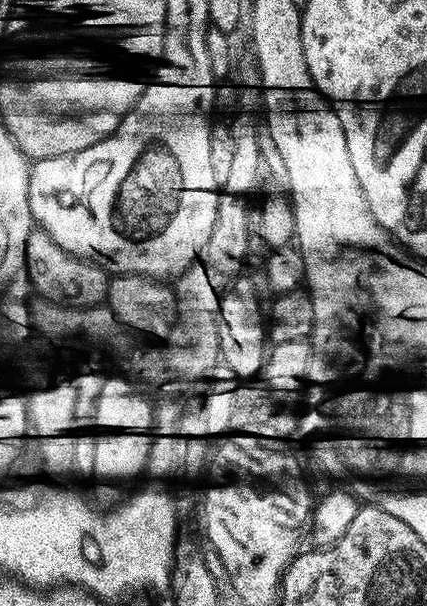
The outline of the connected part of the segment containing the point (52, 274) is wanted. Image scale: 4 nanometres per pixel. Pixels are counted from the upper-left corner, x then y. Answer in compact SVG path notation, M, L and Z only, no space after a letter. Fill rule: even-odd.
M33 227L26 239L23 272L38 297L56 305L65 305L67 309L93 309L103 306L108 300L109 270L95 260L75 257L58 247L58 243L39 227Z

